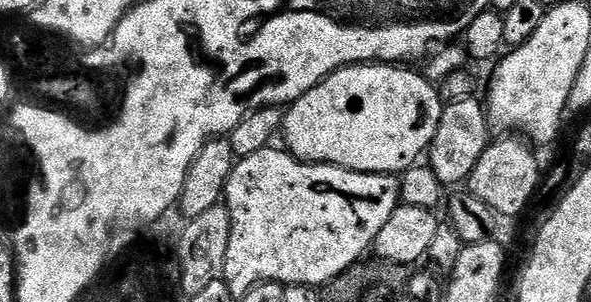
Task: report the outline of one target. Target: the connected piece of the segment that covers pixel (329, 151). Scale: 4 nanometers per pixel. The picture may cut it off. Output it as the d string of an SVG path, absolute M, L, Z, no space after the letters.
M370 63L367 65L347 65L344 69L335 71L327 79L323 79L311 91L307 91L307 95L303 95L298 101L288 106L283 113L283 142L284 148L292 153L298 161L312 163L314 165L338 165L341 169L350 169L356 173L388 173L390 175L400 175L406 169L410 169L412 165L418 164L417 157L426 152L431 143L431 139L435 139L435 127L439 127L439 119L443 108L443 100L436 93L434 86L420 72L412 73L412 68L402 67L397 63Z

